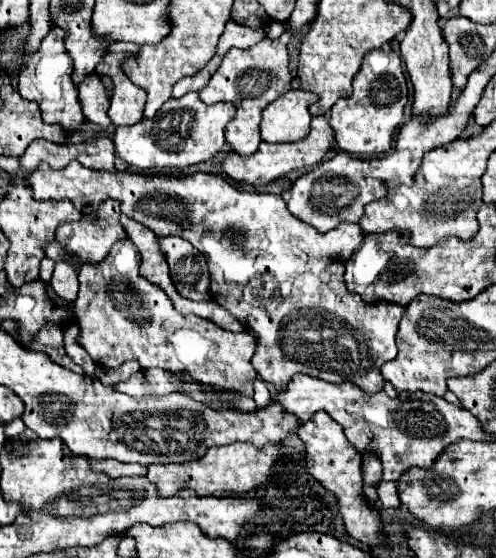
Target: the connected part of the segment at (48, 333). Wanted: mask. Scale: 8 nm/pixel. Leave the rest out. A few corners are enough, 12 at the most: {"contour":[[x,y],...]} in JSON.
{"contour":[[44,325],[26,349],[44,351],[54,363],[84,375],[66,355],[62,329]]}

